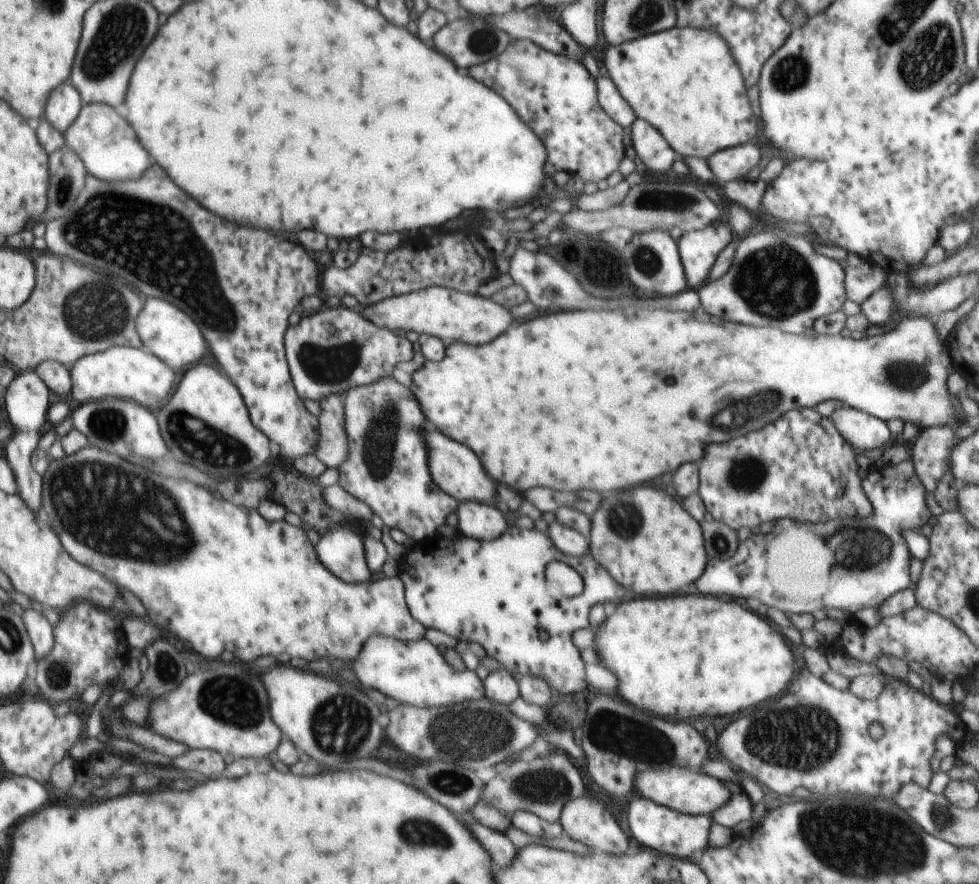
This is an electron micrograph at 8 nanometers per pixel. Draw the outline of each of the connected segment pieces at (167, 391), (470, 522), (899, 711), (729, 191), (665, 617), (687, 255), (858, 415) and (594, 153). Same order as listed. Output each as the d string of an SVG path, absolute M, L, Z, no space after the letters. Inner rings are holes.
M113 346L79 358L69 369L70 396L80 404L116 397L130 399L143 407L156 408L174 392L174 371L144 348Z
M461 502L456 510L458 512L458 530L476 540L494 540L506 528L506 512L498 503Z
M808 669L798 670L796 678L790 682L788 692L780 694L776 700L768 700L752 708L748 716L734 720L717 738L720 754L734 767L751 775L760 764L780 764L784 768L784 778L792 778L794 786L802 786L812 794L828 794L836 792L854 794L854 796L874 796L874 798L894 798L901 787L908 783L916 783L928 789L933 776L930 759L935 751L935 742L940 735L955 735L960 728L961 720L952 711L952 706L943 705L930 698L920 690L916 690L906 681L889 679L884 690L874 700L862 700L854 696L848 688L839 690L815 677ZM878 722L884 729L881 738L870 738L870 724ZM842 726L848 726L844 732Z
M755 179L752 182L747 180L733 180L724 186L724 194L734 205L746 207L751 213L761 212L761 197L767 189L766 182Z
M672 596L672 598L638 598L638 600L630 600L630 602L622 602L614 614L612 620L610 616L604 620L604 624L598 628L596 632L596 652L600 654L600 662L602 666L606 666L610 672L614 672L618 682L618 694L624 702L638 706L640 710L646 710L650 714L662 716L662 718L670 718L670 720L690 720L696 716L732 716L740 710L752 708L776 694L780 694L790 678L794 676L794 655L791 646L788 646L778 627L772 624L769 620L764 620L748 610L744 610L742 606L738 606L736 602L728 602L724 598L714 598L714 596Z
M724 223L709 224L700 230L693 230L683 233L678 240L677 247L680 253L680 260L685 272L685 281L687 282L686 290L698 290L706 282L711 272L713 264L716 262L717 256L726 248L726 245L732 241L733 232L728 225Z
M844 406L836 409L828 418L856 452L884 449L890 445L891 434L886 421L871 414Z
M513 39L507 48L487 62L474 66L468 70L468 76L482 82L496 94L500 94L506 102L512 104L512 110L540 136L546 148L546 162L544 162L544 176L552 180L556 172L578 174L584 182L602 182L612 172L616 172L620 162L630 150L622 144L622 139L627 134L601 106L597 95L597 78L595 78L582 63L576 58L563 54L550 54L540 45L530 39Z

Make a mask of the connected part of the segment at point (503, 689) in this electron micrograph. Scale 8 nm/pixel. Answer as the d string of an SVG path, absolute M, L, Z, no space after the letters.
M504 667L493 670L483 681L485 697L495 703L509 705L519 693L517 678Z

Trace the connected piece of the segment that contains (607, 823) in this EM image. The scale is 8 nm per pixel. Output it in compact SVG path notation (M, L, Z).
M572 798L563 806L558 822L562 825L563 832L572 840L589 846L594 852L624 855L630 844L628 836L612 818L612 814L594 798Z

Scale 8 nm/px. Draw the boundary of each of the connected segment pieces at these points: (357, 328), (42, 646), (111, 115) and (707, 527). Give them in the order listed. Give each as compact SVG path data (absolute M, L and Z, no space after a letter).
M342 305L306 316L286 330L290 376L302 401L319 403L331 395L344 397L350 389L368 386L392 375L398 362L410 362L414 354L412 343L406 337L376 326L362 316L362 310Z
M24 609L21 617L32 641L36 660L41 659L52 648L53 626L40 611L35 609Z
M102 103L82 105L76 120L63 132L63 137L65 144L84 163L86 172L100 180L139 179L152 164L125 116L120 116L115 108Z
M703 520L702 527L705 549L710 559L728 560L734 556L739 544L736 531L723 522Z

